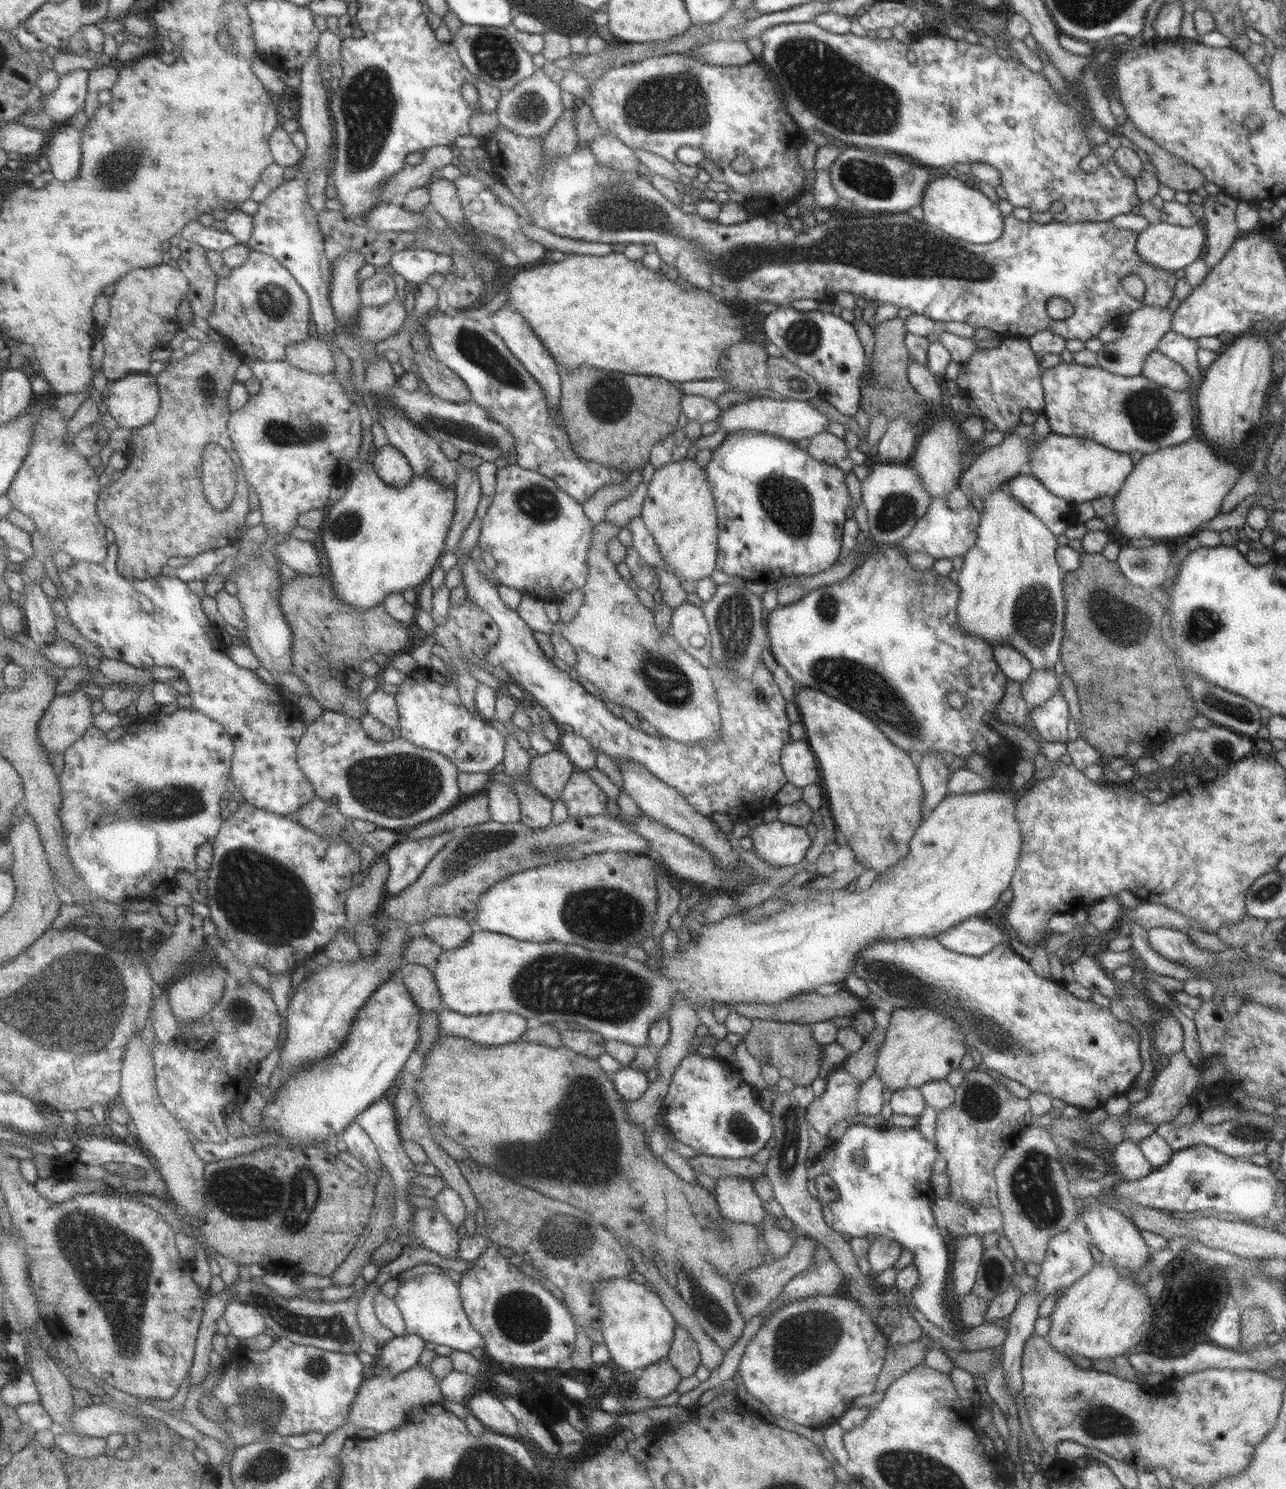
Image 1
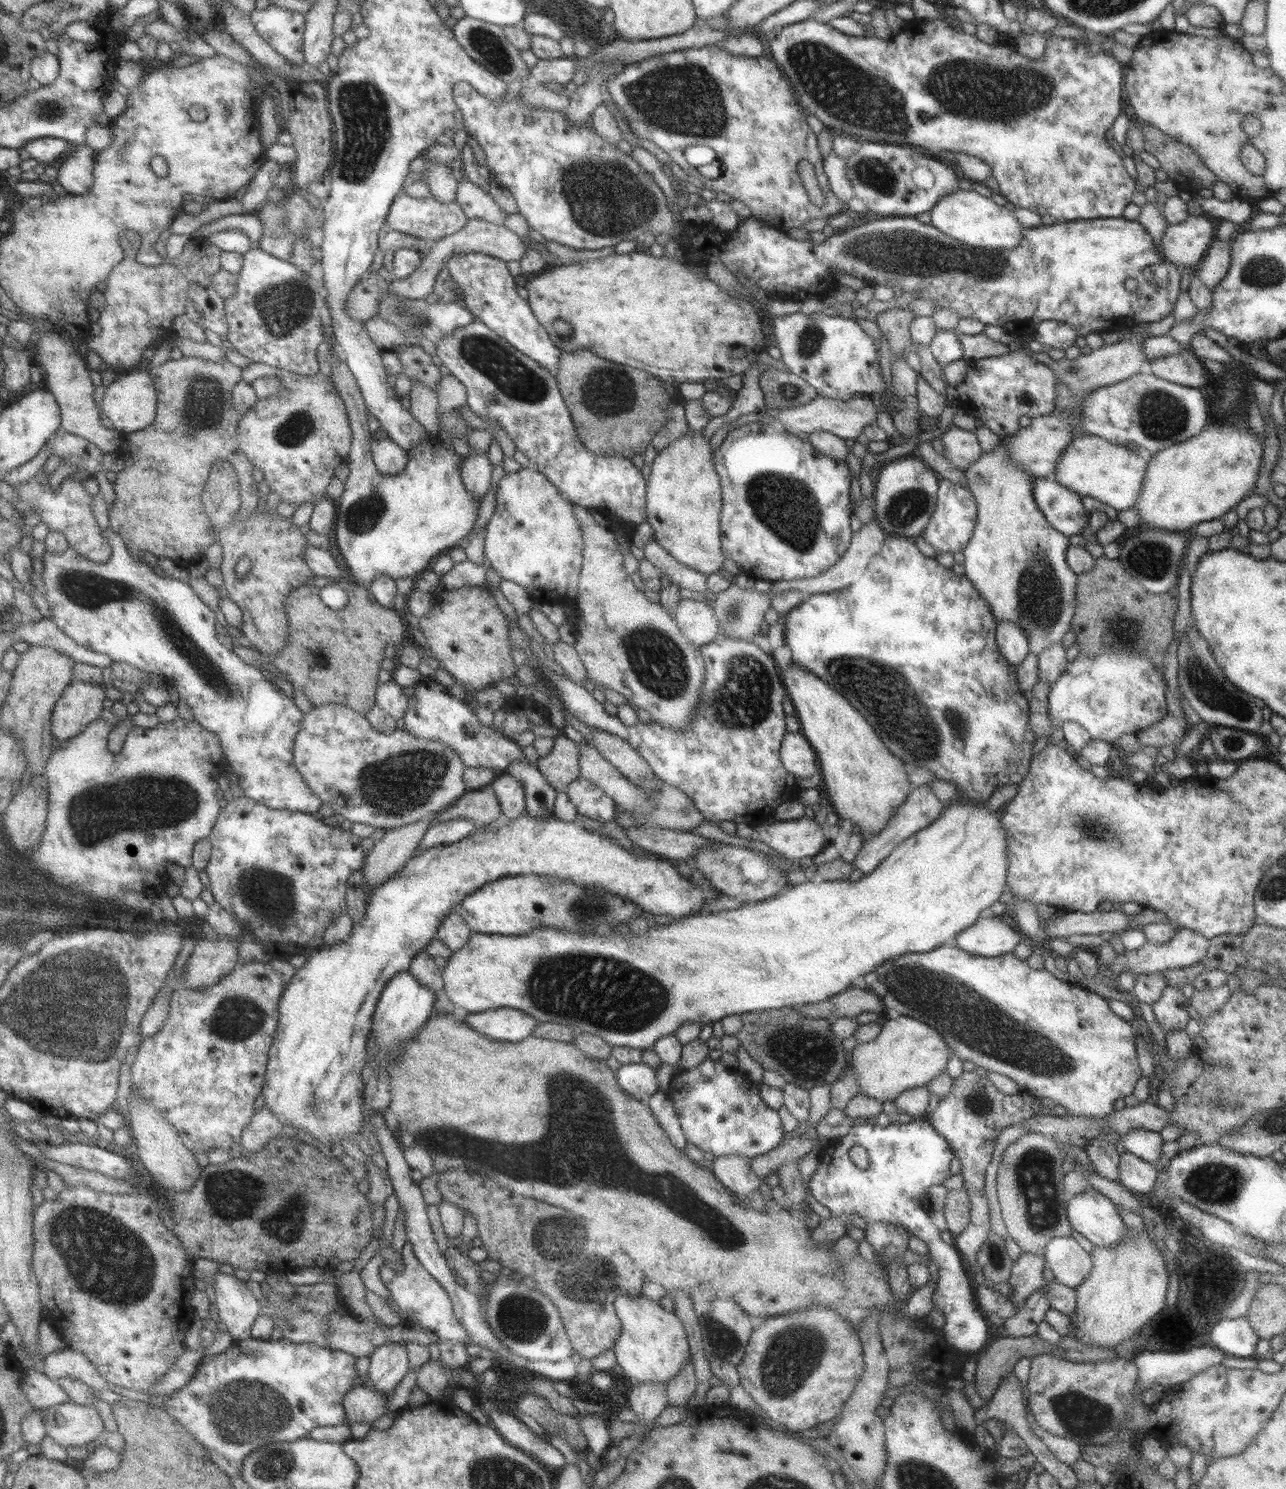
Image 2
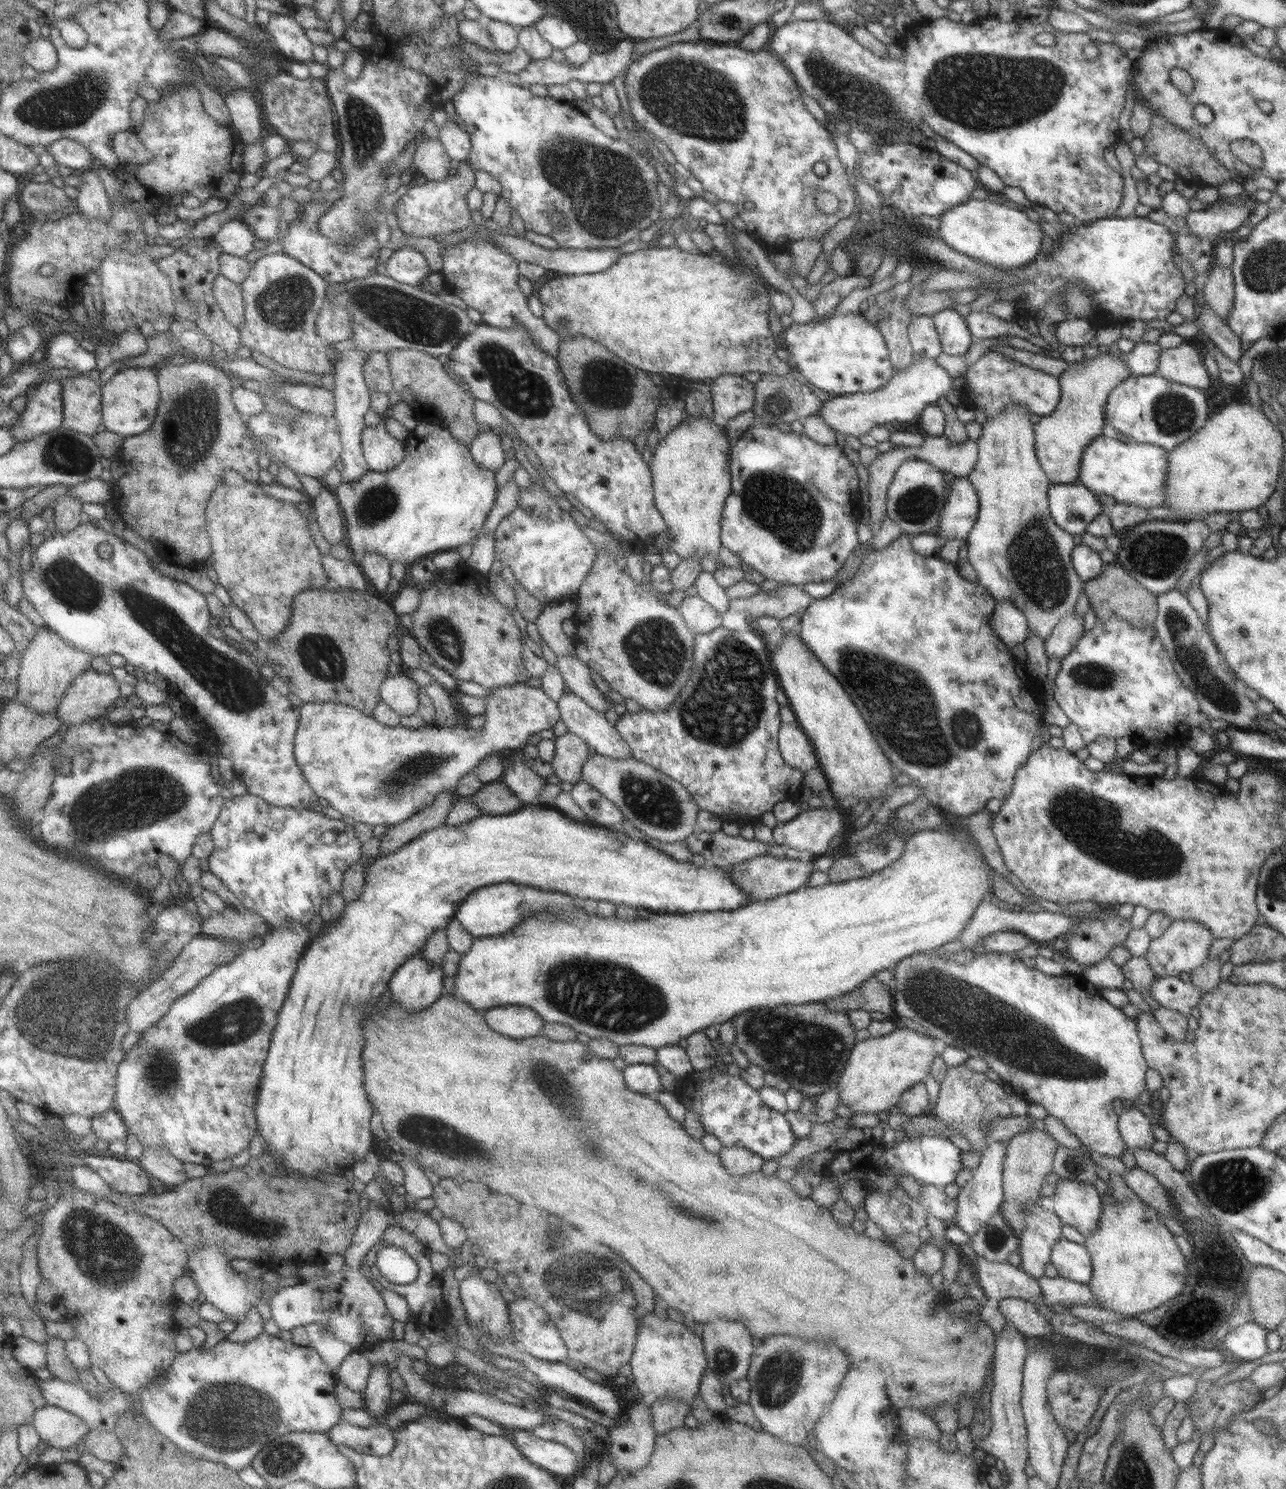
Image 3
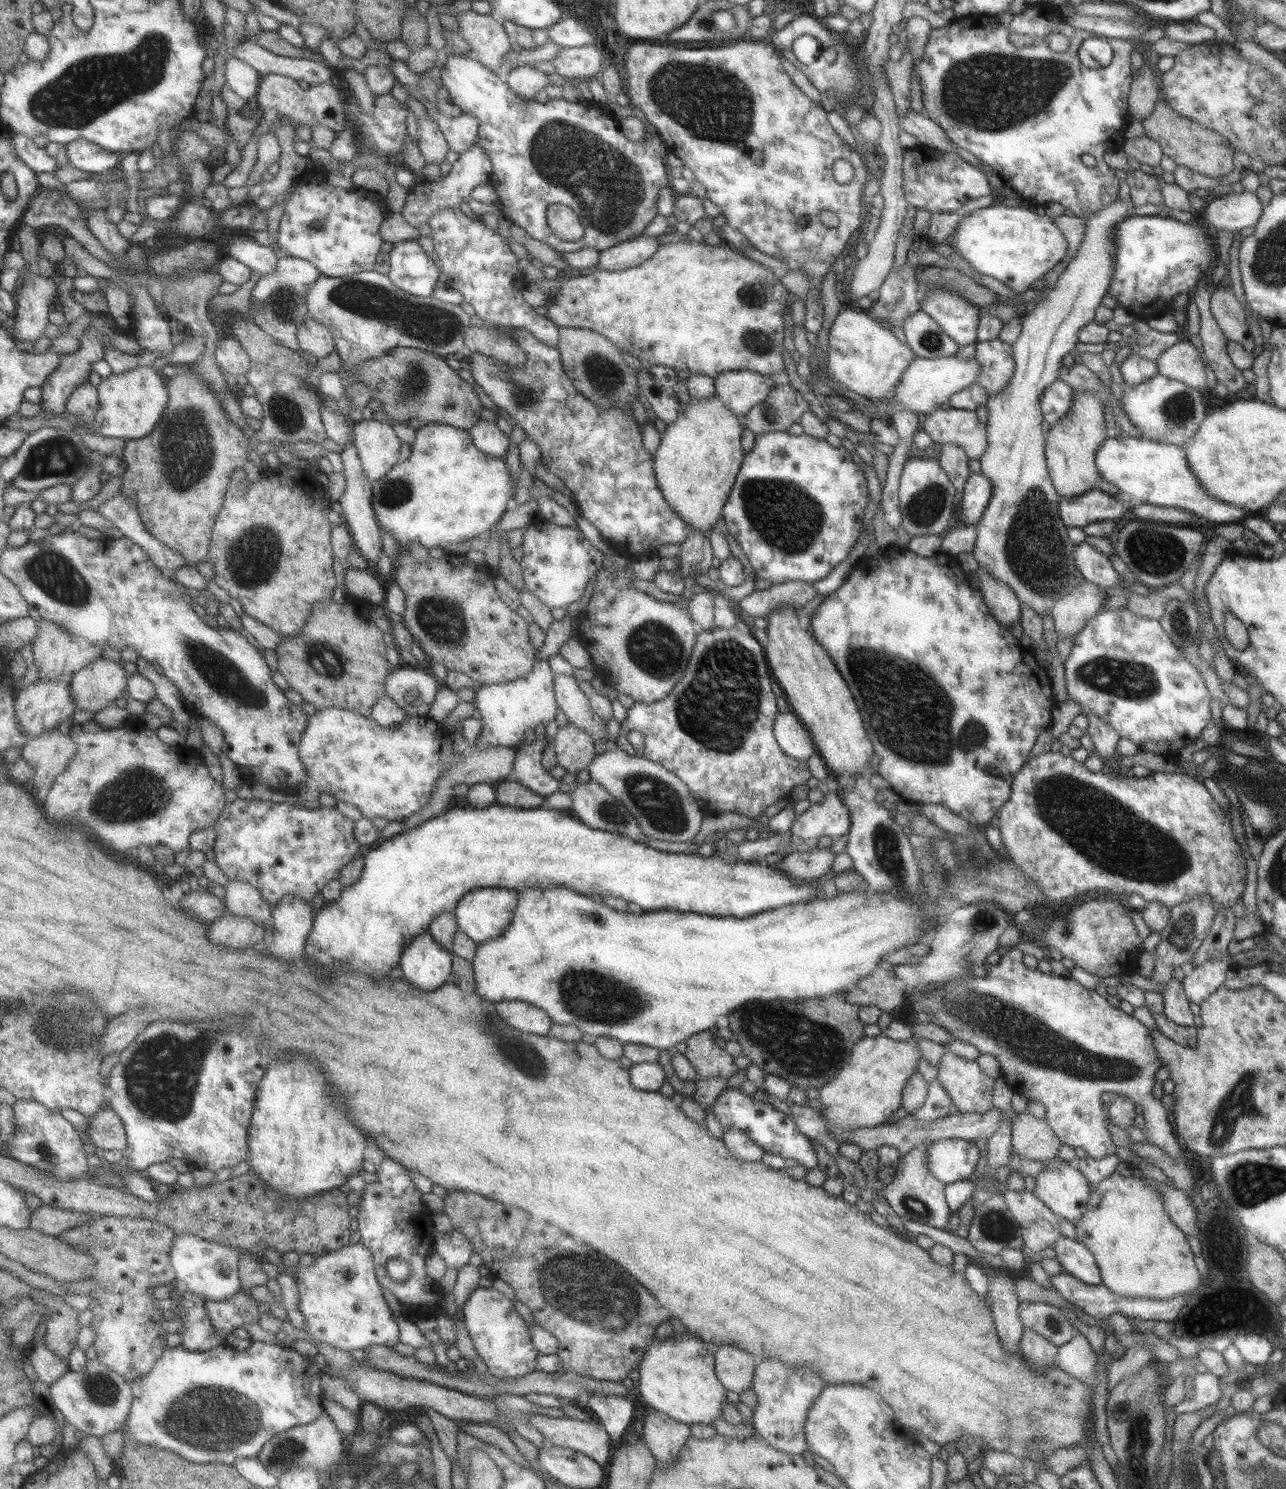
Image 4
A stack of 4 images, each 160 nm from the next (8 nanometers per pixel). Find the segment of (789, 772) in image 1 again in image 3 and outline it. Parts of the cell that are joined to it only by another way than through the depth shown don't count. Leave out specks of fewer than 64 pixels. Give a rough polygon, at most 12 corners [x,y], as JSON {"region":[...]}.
{"region":[[779,724],[783,763],[805,774],[818,762],[797,724]]}

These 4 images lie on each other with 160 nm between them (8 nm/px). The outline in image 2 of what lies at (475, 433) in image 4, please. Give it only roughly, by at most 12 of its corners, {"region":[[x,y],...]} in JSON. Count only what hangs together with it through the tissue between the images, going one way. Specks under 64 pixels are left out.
{"region":[[486,452],[464,457],[463,484],[479,502],[489,487],[491,463]]}

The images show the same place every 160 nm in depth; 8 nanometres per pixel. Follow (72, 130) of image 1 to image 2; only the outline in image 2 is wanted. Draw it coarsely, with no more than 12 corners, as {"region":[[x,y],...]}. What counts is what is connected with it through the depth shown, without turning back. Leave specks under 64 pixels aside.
{"region":[[78,145],[64,156],[57,180],[82,195],[95,182],[96,154]]}

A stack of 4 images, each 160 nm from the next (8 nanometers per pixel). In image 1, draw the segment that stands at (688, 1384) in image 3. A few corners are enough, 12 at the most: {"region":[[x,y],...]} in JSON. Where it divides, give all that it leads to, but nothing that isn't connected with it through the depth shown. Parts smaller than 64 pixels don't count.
{"region":[[599,1282],[603,1343],[633,1372],[668,1356],[676,1322],[647,1285]]}

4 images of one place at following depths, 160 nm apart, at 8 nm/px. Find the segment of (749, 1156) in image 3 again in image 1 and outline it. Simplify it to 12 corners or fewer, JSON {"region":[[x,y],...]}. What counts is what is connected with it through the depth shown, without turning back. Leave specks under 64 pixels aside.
{"region":[[716,1179],[715,1200],[723,1219],[755,1226],[763,1202],[751,1179]]}

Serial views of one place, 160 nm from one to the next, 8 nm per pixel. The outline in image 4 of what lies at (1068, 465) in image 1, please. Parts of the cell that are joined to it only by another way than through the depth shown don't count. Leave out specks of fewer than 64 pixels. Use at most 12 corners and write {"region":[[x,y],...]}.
{"region":[[1125,434],[1095,451],[1101,479],[1137,503],[1209,522],[1251,513],[1204,492],[1184,450]]}

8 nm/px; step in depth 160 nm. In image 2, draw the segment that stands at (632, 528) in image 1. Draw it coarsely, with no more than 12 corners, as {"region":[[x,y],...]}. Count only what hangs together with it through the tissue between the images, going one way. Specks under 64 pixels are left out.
{"region":[[653,539],[644,558],[671,583],[701,594],[706,575],[681,564]]}

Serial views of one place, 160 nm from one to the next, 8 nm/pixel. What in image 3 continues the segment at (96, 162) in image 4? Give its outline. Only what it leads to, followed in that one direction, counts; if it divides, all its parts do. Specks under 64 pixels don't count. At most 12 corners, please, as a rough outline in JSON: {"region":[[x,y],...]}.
{"region":[[77,140],[47,146],[57,165],[77,173],[99,162]]}

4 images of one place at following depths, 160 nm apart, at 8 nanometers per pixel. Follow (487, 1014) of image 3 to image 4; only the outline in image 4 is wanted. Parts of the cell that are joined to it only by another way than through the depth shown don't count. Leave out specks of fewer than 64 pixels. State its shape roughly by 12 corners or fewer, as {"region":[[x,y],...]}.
{"region":[[520,1000],[496,1002],[502,1021],[519,1032],[545,1036],[553,1024]]}

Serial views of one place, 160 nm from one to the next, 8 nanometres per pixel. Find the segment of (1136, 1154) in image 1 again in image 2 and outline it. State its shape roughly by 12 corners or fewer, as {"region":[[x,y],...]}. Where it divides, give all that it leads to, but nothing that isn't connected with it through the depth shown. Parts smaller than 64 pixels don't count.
{"region":[[1127,1151],[1118,1157],[1118,1183],[1148,1198],[1157,1168]]}

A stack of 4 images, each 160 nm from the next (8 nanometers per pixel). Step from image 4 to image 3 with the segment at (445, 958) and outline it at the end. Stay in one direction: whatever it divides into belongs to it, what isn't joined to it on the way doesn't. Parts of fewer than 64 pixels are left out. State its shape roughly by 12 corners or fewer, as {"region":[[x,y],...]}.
{"region":[[419,953],[390,980],[391,1001],[417,1013],[442,997],[445,971]]}

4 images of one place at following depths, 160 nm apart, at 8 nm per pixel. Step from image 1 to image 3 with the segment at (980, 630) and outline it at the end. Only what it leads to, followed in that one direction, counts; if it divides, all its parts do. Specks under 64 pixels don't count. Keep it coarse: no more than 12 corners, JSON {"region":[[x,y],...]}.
{"region":[[1020,404],[964,476],[976,581],[1044,641],[1082,582]]}

